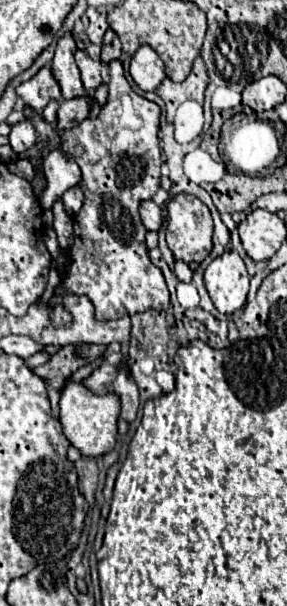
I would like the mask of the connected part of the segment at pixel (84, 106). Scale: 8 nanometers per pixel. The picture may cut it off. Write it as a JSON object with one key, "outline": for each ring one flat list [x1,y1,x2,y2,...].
{"outline":[[86,96,64,100,58,108,56,130,64,132,64,130,70,130,70,128,78,126,82,120,88,118,88,110,90,110,90,98,86,98]]}

